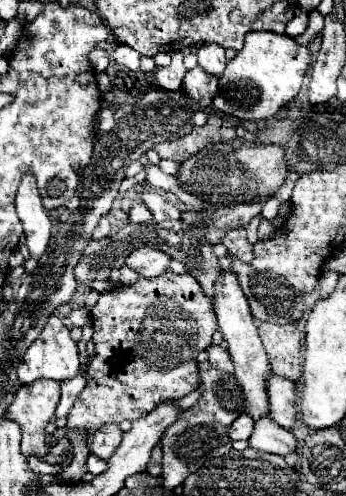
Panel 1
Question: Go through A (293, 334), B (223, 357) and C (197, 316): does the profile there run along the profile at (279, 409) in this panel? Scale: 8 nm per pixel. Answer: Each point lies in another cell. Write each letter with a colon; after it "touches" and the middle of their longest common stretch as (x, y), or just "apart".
A: touches (284, 377)
B: apart
C: apart

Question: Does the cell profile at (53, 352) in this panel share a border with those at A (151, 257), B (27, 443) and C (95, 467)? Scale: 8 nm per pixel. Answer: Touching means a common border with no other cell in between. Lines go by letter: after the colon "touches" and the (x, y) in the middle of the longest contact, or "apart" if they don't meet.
A: apart
B: touches (41, 380)
C: apart

